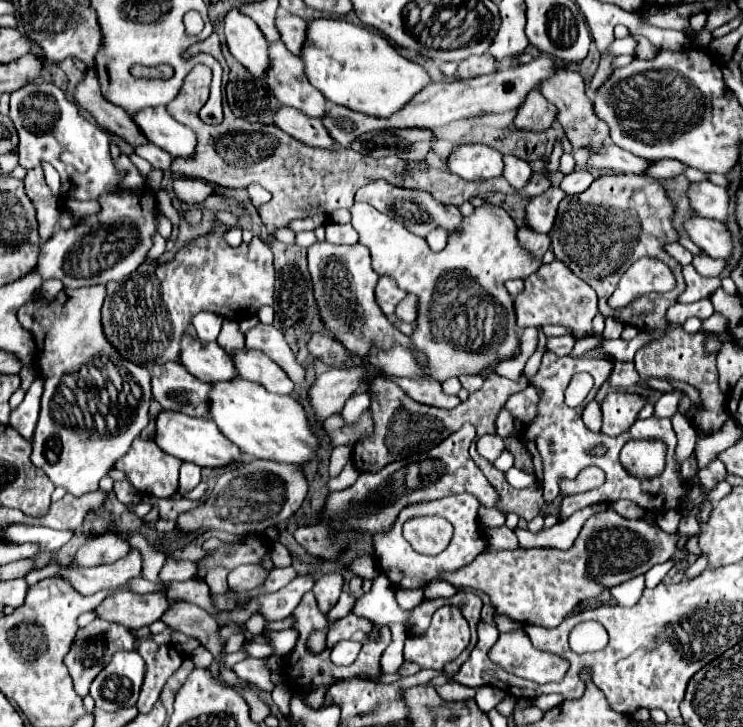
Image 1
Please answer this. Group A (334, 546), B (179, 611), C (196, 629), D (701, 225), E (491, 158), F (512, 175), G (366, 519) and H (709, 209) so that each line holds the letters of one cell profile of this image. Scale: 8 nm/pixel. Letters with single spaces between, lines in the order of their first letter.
A G
B C
D
E
F
H

